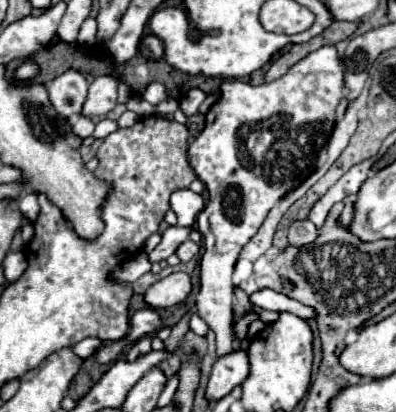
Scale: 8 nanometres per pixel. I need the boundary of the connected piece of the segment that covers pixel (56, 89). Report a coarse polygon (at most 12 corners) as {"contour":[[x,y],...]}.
{"contour":[[67,70],[47,84],[57,114],[81,114],[87,80]]}

